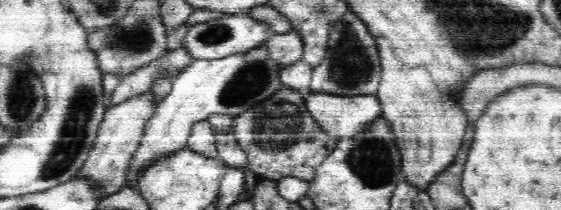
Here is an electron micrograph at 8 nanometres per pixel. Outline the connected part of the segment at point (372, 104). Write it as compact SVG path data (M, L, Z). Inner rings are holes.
M306 91L308 110L322 131L338 139L361 134L382 117L381 100L374 95L337 96Z

